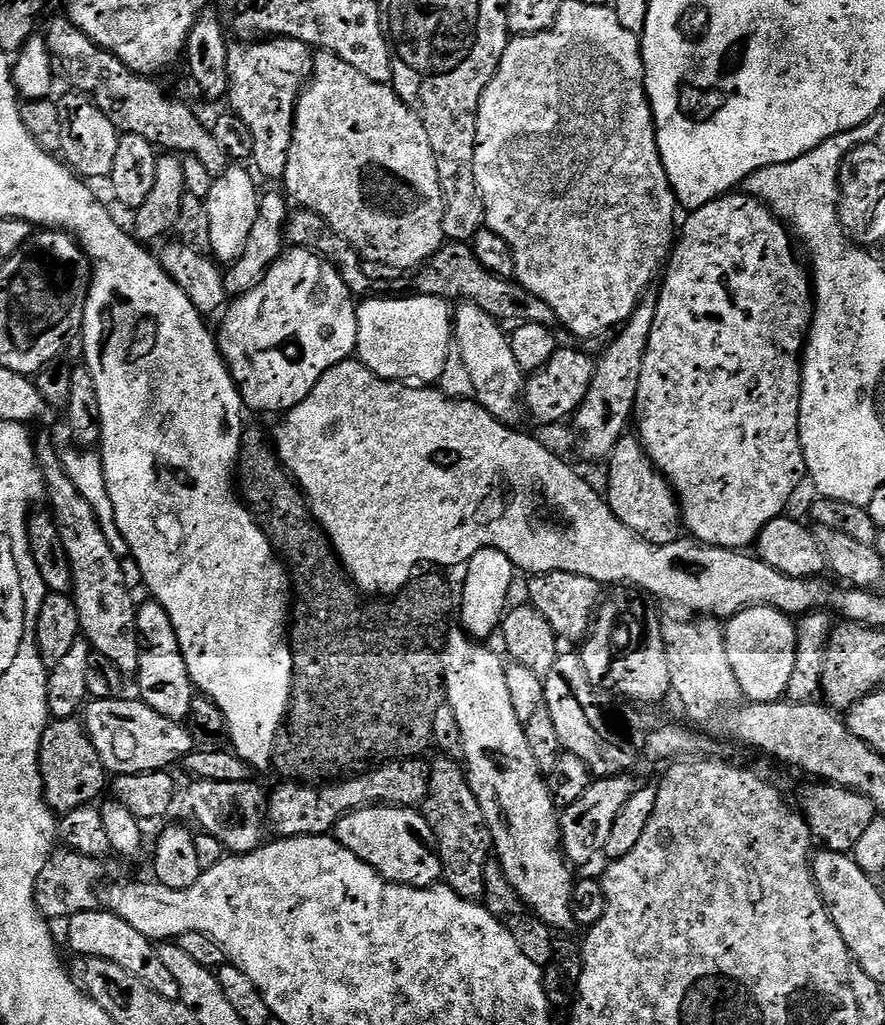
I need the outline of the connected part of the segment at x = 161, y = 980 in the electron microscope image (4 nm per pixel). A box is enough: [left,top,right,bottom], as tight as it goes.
[66,910,180,999]

